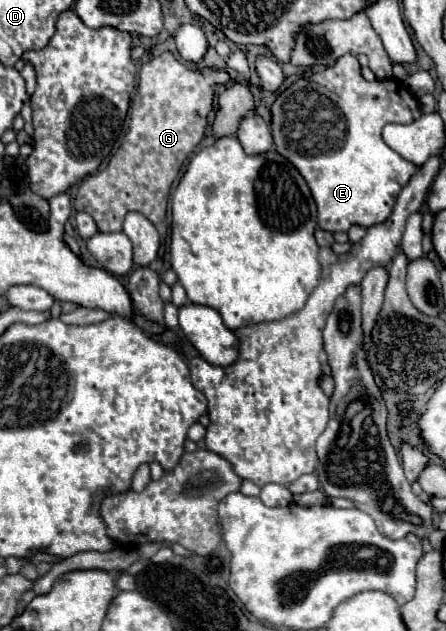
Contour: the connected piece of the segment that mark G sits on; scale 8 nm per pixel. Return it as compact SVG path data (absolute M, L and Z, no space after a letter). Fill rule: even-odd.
M168 52L142 64L124 142L102 172L86 176L80 182L74 208L88 212L100 232L122 232L124 216L132 210L140 212L156 226L164 240L170 186L178 176L178 168L184 166L186 158L204 138L206 116L214 104L214 86L230 82L232 78L222 70L196 72Z

